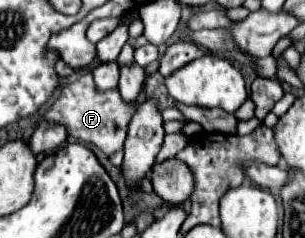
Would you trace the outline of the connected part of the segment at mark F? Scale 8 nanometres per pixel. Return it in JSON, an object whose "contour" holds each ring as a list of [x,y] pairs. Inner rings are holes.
{"contour":[[[87,72],[79,80],[75,80],[71,84],[65,84],[61,88],[59,98],[41,116],[41,122],[61,124],[61,126],[67,128],[69,138],[73,138],[77,142],[83,142],[83,144],[97,146],[101,152],[111,156],[111,154],[123,150],[123,142],[127,138],[127,126],[131,122],[133,112],[135,112],[133,106],[127,106],[121,100],[119,90],[109,90],[105,94],[97,94],[95,84],[93,84],[93,76],[91,76],[91,72]]]}

